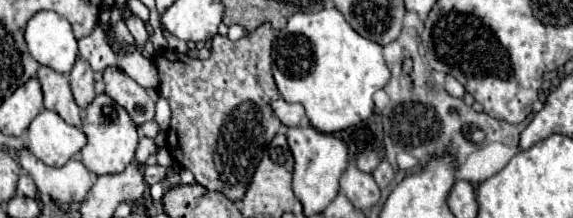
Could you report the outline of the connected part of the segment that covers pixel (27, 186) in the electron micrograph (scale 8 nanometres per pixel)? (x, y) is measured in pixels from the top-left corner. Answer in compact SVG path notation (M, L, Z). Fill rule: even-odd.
M22 173L20 179L18 179L18 187L16 187L16 195L22 195L22 197L36 197L38 189L34 185L34 181L30 179L30 175Z

